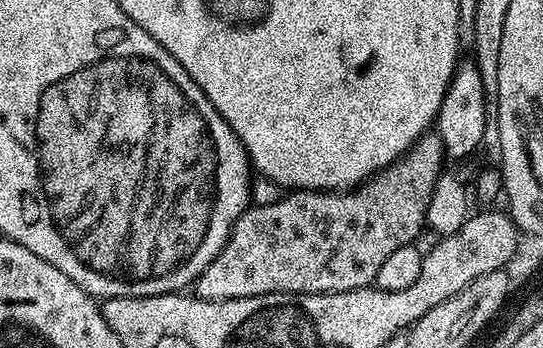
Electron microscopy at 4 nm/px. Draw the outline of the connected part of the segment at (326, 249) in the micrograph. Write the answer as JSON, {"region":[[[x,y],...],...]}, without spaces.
{"region":[[[427,133],[421,135],[418,140],[416,140],[404,154],[400,156],[399,159],[394,162],[394,164],[390,167],[385,167],[383,171],[378,172],[377,175],[371,175],[369,179],[364,183],[358,184],[357,187],[348,190],[348,191],[296,191],[291,190],[289,193],[286,193],[282,199],[276,201],[275,204],[272,205],[251,205],[246,208],[246,212],[242,216],[240,216],[237,221],[234,223],[234,231],[228,237],[228,241],[224,245],[224,249],[220,249],[220,253],[213,259],[208,265],[208,269],[204,269],[204,273],[200,273],[200,277],[194,280],[192,284],[193,294],[197,295],[199,299],[207,299],[208,301],[224,301],[225,299],[243,299],[244,297],[256,297],[257,295],[327,295],[328,293],[340,293],[341,291],[355,291],[356,289],[360,289],[361,287],[369,287],[374,282],[374,278],[376,277],[376,273],[380,270],[380,264],[382,264],[391,253],[395,251],[395,249],[400,249],[401,247],[409,247],[411,244],[415,242],[414,239],[418,234],[421,233],[422,229],[427,226],[426,214],[428,213],[429,201],[433,195],[433,190],[436,189],[437,181],[440,176],[442,176],[444,172],[444,166],[447,162],[446,158],[446,150],[444,149],[444,145],[442,144],[441,137],[436,133]]]}

